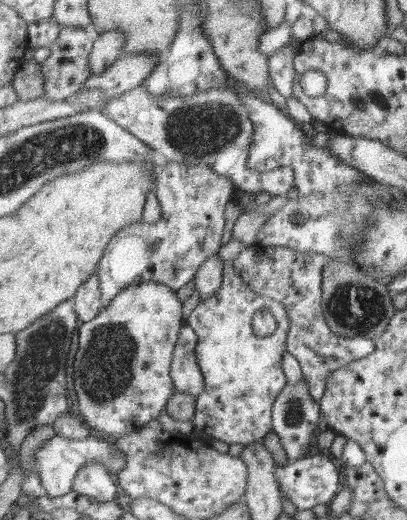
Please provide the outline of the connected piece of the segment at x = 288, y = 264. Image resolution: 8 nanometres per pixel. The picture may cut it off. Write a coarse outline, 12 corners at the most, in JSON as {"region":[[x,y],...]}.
{"region":[[255,244],[233,260],[290,316],[287,352],[321,402],[332,373],[377,339],[335,333],[321,253]]}

